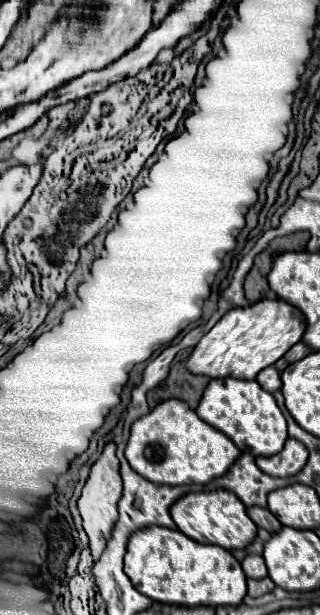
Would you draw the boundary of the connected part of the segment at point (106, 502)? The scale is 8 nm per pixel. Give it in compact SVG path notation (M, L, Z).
M110 441L104 445L102 455L98 457L98 461L90 467L90 475L86 479L86 485L82 489L82 495L78 499L78 509L84 521L84 531L90 537L90 549L94 555L94 561L98 561L100 553L104 551L106 541L110 539L112 533L112 525L116 523L118 517L118 509L116 503L122 497L122 477L120 477L120 463L116 457L116 443Z

